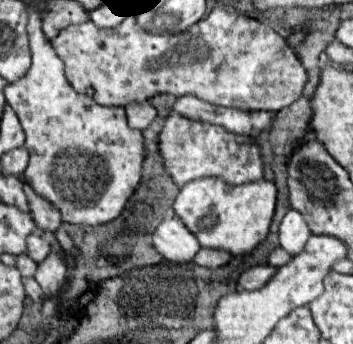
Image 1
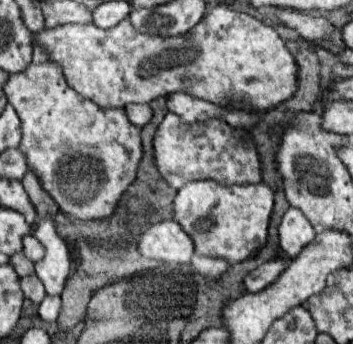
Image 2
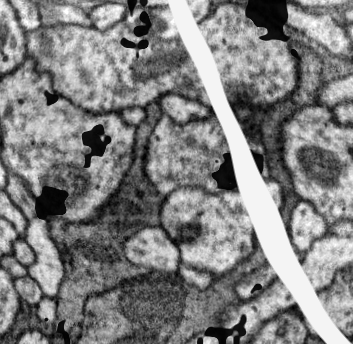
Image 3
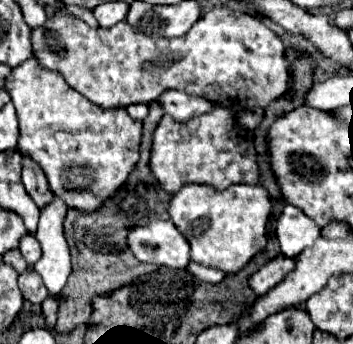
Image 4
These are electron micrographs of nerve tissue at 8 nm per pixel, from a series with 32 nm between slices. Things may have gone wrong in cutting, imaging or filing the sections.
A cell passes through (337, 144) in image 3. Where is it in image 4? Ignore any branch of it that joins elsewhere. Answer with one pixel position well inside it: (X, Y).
(311, 152)

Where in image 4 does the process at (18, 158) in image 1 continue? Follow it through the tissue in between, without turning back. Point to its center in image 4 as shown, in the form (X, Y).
(6, 166)

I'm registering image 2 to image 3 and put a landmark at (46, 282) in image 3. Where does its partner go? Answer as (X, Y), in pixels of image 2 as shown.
(51, 279)

